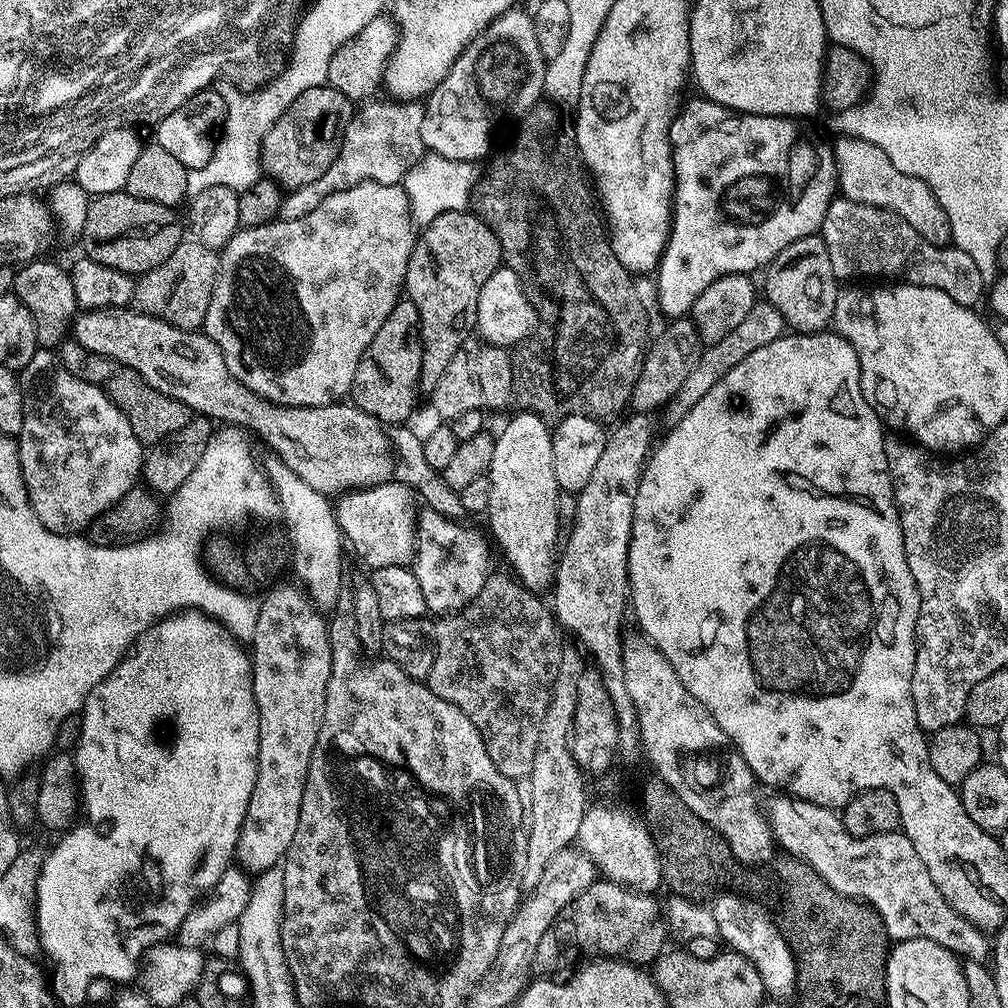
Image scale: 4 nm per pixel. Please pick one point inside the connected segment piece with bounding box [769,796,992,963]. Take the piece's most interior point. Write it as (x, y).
(884, 871)

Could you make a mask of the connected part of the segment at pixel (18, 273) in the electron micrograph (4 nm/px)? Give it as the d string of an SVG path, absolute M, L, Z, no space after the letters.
M37 258L21 264L15 269L12 277L12 292L20 299L22 306L30 310L30 318L34 318L36 343L41 348L59 349L66 339L70 323L77 315L78 305L74 298L74 282L72 273L67 267L55 264L48 258Z

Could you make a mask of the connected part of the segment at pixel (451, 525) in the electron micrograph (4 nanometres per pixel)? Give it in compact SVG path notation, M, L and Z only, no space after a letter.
M427 506L416 513L416 546L410 567L418 578L418 587L422 589L422 598L426 598L428 612L432 614L460 611L473 603L489 583L487 546L470 529L458 524L455 519L438 514Z

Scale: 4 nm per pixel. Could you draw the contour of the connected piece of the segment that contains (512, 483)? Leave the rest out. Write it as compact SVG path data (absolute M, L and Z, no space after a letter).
M527 410L517 416L496 436L492 461L488 467L490 506L486 513L492 536L500 543L506 559L528 588L544 588L553 583L554 561L558 556L556 531L556 479L549 425L541 416Z

